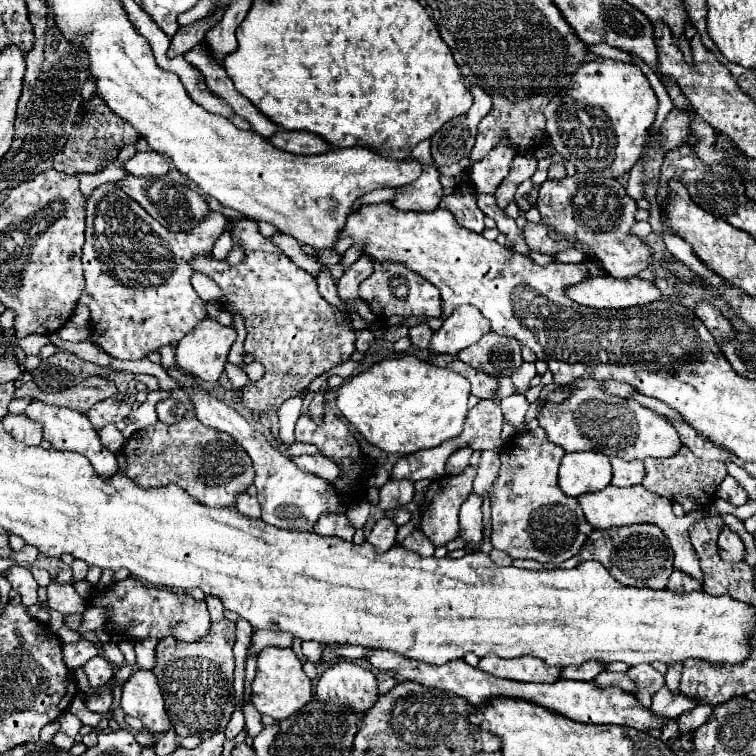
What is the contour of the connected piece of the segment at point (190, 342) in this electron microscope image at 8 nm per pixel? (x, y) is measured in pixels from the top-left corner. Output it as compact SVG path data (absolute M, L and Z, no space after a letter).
M207 316L205 320L201 320L177 346L177 366L187 372L187 374L193 374L205 382L217 382L225 370L225 364L227 364L227 354L233 346L237 338L237 332L235 328L229 328L229 326L223 326L219 324L215 318Z

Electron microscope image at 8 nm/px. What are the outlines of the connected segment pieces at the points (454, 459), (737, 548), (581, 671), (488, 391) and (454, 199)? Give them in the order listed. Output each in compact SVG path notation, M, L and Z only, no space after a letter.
M469 446L455 450L455 452L449 456L447 464L445 464L445 474L451 476L451 474L457 474L459 470L465 470L465 468L469 466L469 458L471 458L471 454L473 454L473 450L471 450Z
M723 528L723 532L719 534L719 556L727 562L741 562L745 556L745 546L741 538L729 528Z
M591 660L591 662L587 662L587 664L563 668L561 678L565 678L565 680L595 680L595 676L601 674L603 670L605 670L605 664L595 664L595 662Z
M431 356L429 362L435 364L435 366L441 366L441 368L449 366L449 370L467 378L471 382L471 394L481 398L481 400L483 398L493 398L495 392L497 392L497 378L493 378L489 374L483 374L483 372L475 372L475 368L463 364L455 356Z
M459 186L459 188L455 188L453 196L443 198L439 206L449 210L461 228L467 228L471 232L483 232L485 230L485 224L483 224L485 214L477 206L475 188L469 188L469 186L461 188Z

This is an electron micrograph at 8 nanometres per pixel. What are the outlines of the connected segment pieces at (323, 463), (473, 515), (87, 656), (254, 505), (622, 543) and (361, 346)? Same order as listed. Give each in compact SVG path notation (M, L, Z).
M317 456L317 458L293 458L297 464L301 464L303 470L307 472L313 472L329 482L335 482L341 474L339 466L333 462L333 460L327 460L325 456Z
M471 492L471 496L467 496L467 500L461 506L459 512L459 524L461 524L461 538L465 538L473 548L479 546L483 534L483 526L481 526L481 500L479 496L475 496L475 492Z
M79 640L79 642L71 642L71 644L63 644L63 662L67 664L69 670L77 670L81 668L87 660L91 660L93 656L97 656L97 648L95 644L91 644L89 640Z
M239 494L237 496L237 510L247 518L259 518L261 516L261 508L259 508L257 498L249 496L249 494Z
M635 524L635 526L621 526L621 528L609 528L609 530L593 530L583 548L577 556L565 562L565 568L575 568L577 564L585 560L597 560L601 562L609 574L623 582L625 586L635 588L667 588L667 580L673 572L673 556L671 546L663 530L655 524Z
M363 330L363 332L357 334L357 342L355 342L355 346L357 346L357 350L359 350L361 354L365 354L365 352L371 348L373 340L375 340L373 332L371 332L371 330Z

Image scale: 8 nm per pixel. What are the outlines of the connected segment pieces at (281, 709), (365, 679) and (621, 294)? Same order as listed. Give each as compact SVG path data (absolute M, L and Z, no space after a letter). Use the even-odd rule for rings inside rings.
M265 648L257 656L257 674L253 680L253 706L261 714L283 720L311 700L311 680L291 648Z
M341 660L331 664L315 686L321 702L349 706L355 712L367 712L377 700L377 682L373 672Z
M611 276L589 278L577 286L567 288L567 296L583 306L591 308L631 308L661 300L661 292L655 284L641 278L615 280Z

